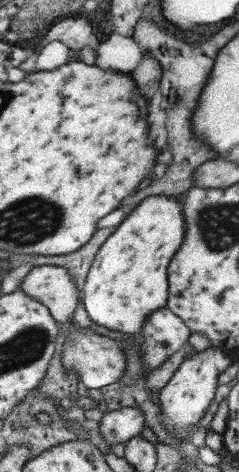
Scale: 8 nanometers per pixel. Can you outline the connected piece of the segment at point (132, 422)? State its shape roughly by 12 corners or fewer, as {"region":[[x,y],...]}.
{"region":[[123,407],[98,419],[107,443],[124,443],[143,429],[143,412]]}

